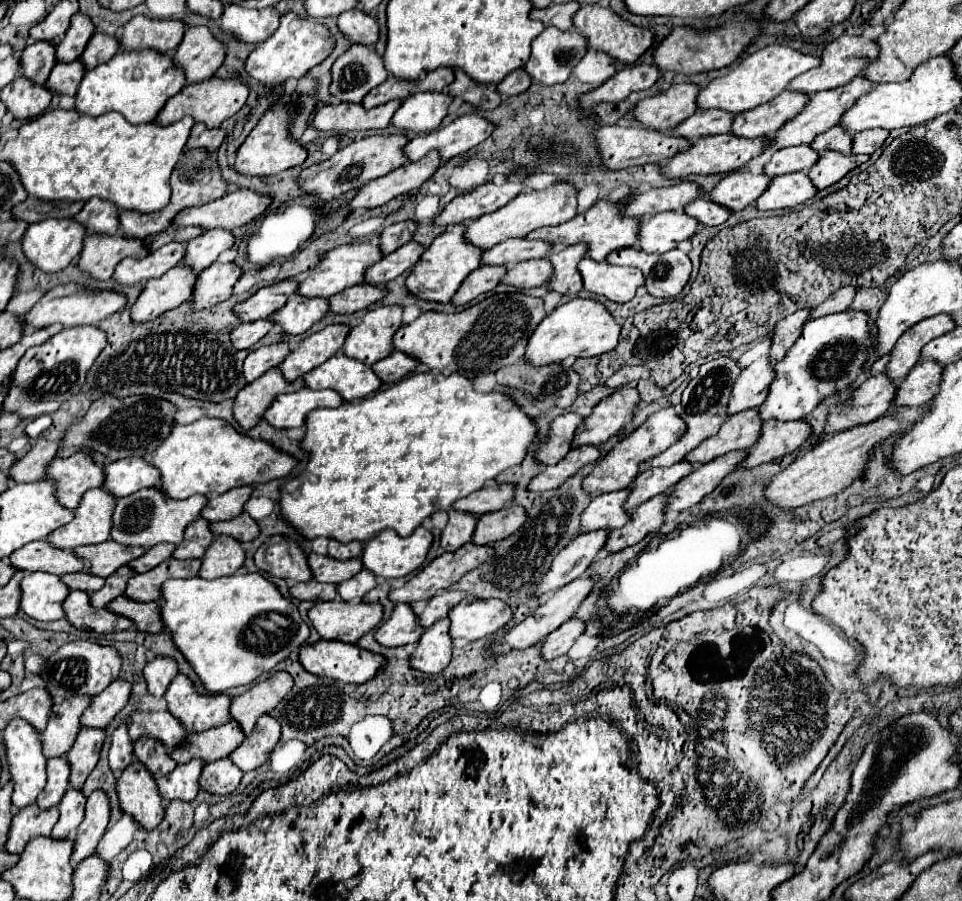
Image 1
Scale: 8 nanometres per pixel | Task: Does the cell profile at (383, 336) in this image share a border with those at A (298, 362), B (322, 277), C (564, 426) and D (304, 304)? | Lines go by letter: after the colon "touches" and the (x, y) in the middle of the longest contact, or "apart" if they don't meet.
A: touches (345, 339)
B: apart
C: apart
D: apart

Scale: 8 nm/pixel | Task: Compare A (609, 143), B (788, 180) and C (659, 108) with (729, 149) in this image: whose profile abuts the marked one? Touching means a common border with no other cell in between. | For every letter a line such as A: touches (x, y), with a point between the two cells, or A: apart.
A: touches (677, 153)
B: apart
C: apart

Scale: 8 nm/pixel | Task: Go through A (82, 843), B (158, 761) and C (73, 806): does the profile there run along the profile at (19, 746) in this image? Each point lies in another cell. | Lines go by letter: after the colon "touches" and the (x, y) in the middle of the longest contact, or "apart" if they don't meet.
A: apart
B: apart
C: apart

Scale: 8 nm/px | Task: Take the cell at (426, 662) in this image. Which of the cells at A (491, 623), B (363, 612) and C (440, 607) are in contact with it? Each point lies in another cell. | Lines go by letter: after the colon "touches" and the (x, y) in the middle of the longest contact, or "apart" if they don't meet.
A: touches (449, 627)
B: apart
C: touches (436, 621)

